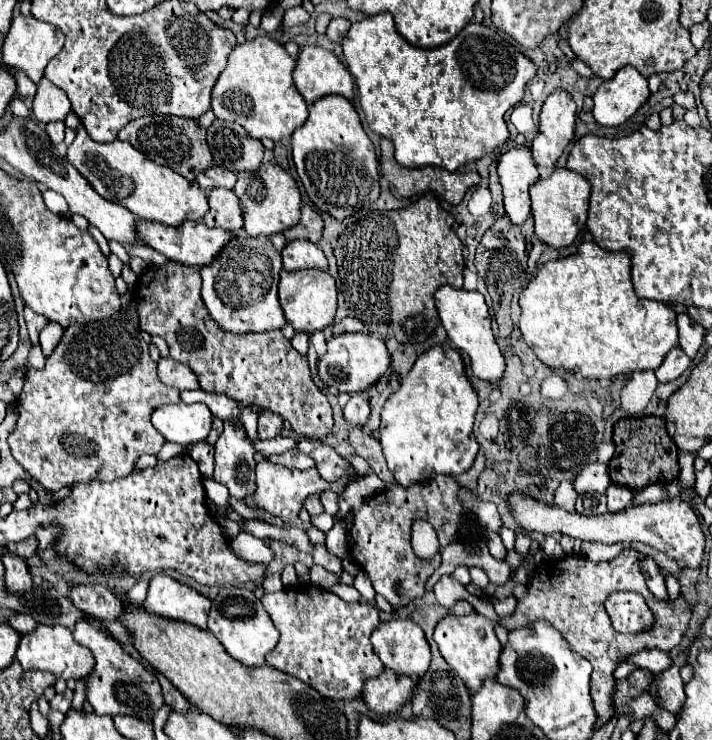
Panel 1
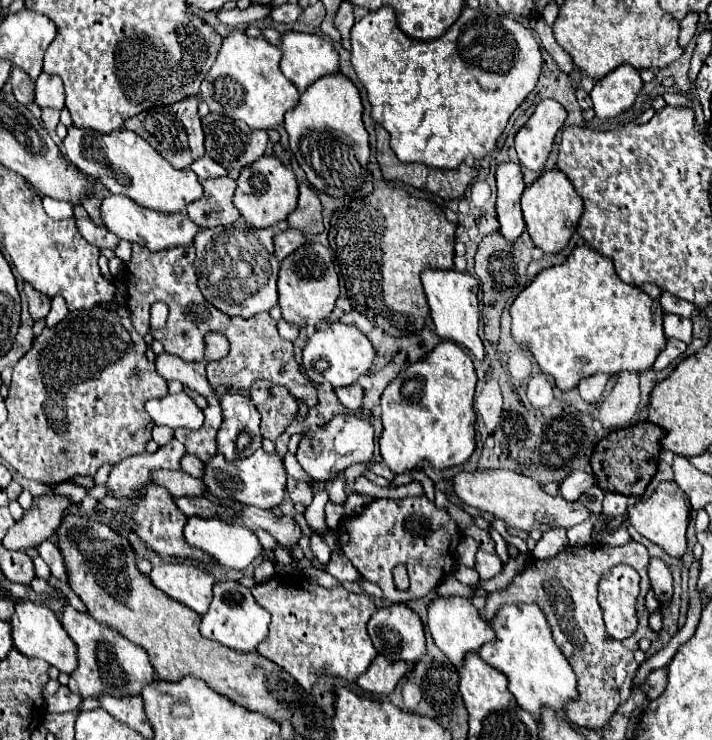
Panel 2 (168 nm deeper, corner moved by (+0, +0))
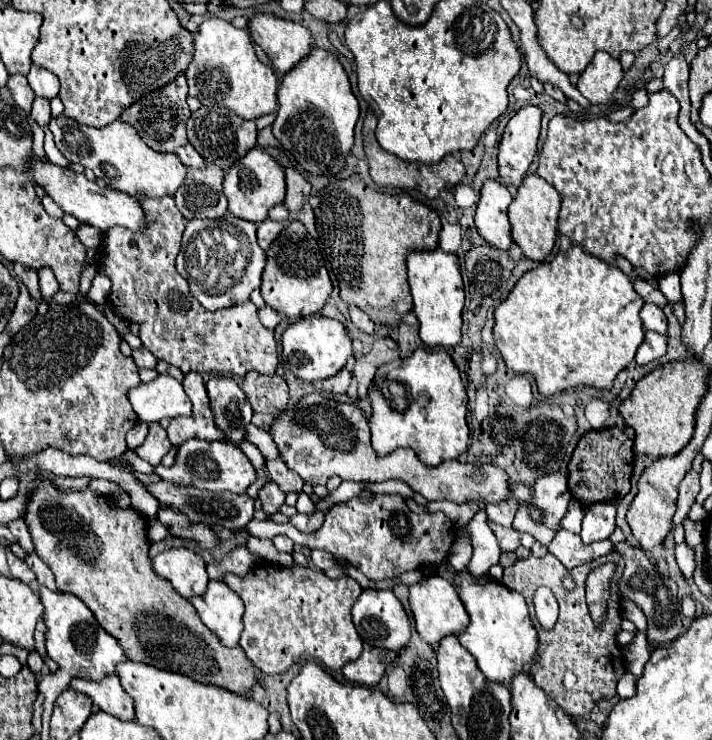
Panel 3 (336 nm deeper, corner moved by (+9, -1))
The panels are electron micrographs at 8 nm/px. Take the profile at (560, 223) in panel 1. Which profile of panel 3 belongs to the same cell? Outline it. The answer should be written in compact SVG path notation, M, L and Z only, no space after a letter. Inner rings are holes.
M525 175L519 191L509 205L511 219L511 235L513 241L521 247L523 255L533 261L543 261L553 249L555 233L557 233L557 215L559 215L559 193L547 185L539 175Z

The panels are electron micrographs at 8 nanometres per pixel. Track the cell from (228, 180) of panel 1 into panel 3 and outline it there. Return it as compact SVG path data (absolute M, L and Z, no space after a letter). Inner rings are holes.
M189 143L185 147L179 147L179 151L175 151L175 153L177 153L177 157L181 159L181 163L185 167L203 167L205 165L203 157Z

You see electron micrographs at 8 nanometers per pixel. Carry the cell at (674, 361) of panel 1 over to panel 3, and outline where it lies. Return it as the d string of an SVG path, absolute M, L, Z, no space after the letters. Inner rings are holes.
M645 331L645 339L637 349L635 363L637 365L647 365L651 361L657 361L659 357L665 355L665 349L667 349L665 335L657 335L655 331Z

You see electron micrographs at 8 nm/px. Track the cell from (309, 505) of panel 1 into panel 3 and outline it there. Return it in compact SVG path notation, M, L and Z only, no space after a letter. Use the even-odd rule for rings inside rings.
M281 457L277 459L269 459L267 461L267 471L271 475L271 479L281 487L283 493L301 493L301 487L303 487L303 479L299 475L295 475L283 461Z

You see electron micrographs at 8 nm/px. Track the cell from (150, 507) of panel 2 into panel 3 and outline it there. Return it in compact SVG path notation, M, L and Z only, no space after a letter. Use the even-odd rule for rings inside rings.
M155 421L155 423L149 423L149 433L147 433L145 441L135 449L135 453L141 459L149 461L151 465L159 465L171 447L173 445L167 439L167 431Z

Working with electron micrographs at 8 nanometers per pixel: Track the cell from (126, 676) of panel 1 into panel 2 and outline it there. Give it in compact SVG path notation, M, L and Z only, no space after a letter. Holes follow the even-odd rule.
M66 606L62 626L78 646L80 668L76 668L76 672L70 674L68 682L68 688L74 694L80 694L82 698L100 698L100 694L112 694L114 698L128 698L128 696L140 696L140 688L148 686L148 682L154 682L156 672L148 660L148 654L140 646L122 638L118 632L112 632L108 626L96 622L90 614L82 614L76 612L72 606Z

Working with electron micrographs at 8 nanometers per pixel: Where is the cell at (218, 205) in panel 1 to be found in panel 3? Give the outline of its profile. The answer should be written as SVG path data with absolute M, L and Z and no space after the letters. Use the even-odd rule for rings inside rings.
M205 165L201 169L195 169L195 167L187 169L185 183L175 193L177 209L183 213L185 219L219 219L227 213L227 197L223 195L223 187L221 187L223 177L225 177L225 171L221 167Z

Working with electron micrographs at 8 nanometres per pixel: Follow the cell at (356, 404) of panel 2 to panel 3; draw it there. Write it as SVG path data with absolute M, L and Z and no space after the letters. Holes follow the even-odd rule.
M347 369L339 371L339 375L331 377L331 379L325 379L323 381L323 389L327 393L333 393L333 395L341 395L341 393L347 393L347 387L351 383L351 373Z

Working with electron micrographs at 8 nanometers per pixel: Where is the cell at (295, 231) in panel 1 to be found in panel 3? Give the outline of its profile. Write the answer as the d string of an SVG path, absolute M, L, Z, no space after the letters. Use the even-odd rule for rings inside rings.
M295 167L285 169L285 183L287 183L285 205L287 205L289 211L299 211L301 205L305 203L305 199L311 193L311 183Z

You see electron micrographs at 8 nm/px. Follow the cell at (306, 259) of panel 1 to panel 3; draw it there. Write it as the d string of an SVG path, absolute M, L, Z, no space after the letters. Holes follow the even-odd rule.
M265 219L263 223L259 223L257 225L257 243L261 245L261 249L267 249L271 245L271 241L279 235L281 229L283 229L283 223L279 223L279 221Z

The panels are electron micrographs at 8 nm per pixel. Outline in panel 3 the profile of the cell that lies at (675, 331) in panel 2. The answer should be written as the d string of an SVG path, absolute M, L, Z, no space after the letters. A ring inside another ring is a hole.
M645 303L639 311L639 317L641 317L641 323L645 329L653 329L661 335L667 333L667 319L665 319L661 307L657 307L653 303Z

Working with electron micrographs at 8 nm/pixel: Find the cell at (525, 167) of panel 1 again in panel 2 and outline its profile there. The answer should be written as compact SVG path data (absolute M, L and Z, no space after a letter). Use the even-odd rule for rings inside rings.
M504 162L496 168L498 182L498 222L500 232L506 240L516 240L524 232L524 218L520 210L520 196L524 192L524 174L522 166L514 162Z

